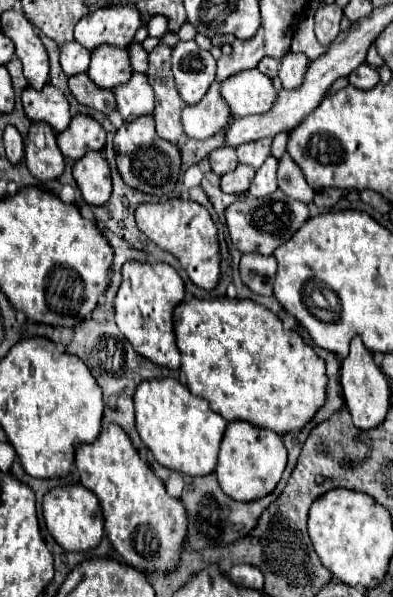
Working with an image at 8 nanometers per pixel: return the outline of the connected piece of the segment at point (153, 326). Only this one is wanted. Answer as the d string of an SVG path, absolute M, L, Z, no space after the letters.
M135 263L123 265L123 283L115 297L115 321L133 349L163 367L179 369L181 353L173 335L173 309L185 297L185 285L179 273L169 263Z

